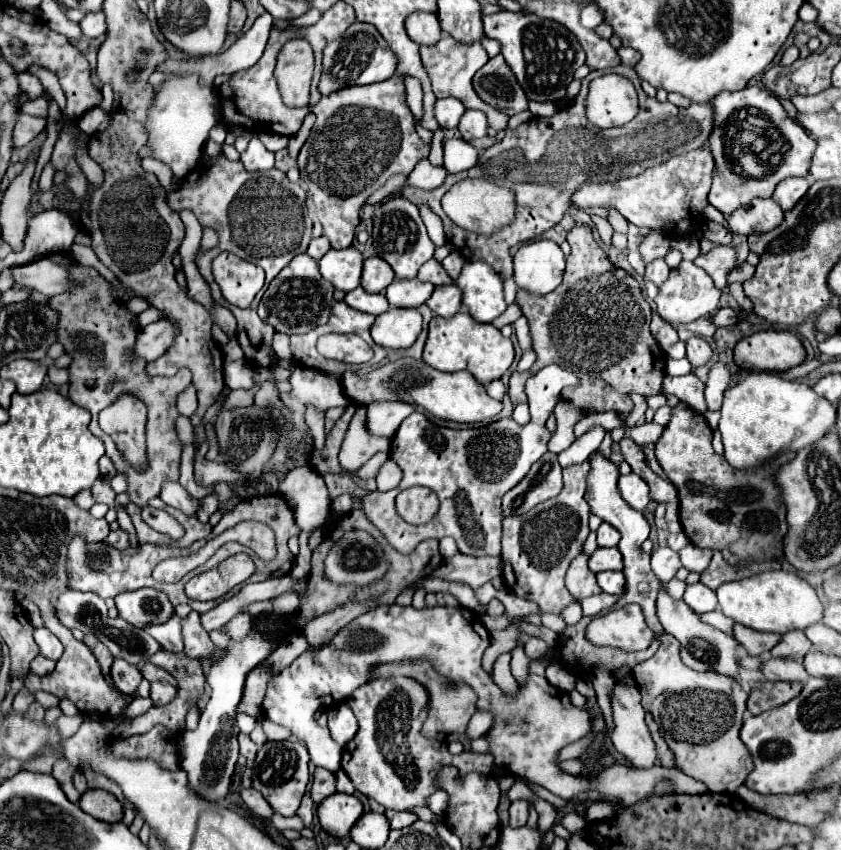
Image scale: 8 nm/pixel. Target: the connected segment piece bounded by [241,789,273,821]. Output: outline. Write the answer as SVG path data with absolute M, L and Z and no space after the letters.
M243 789L243 791L241 791L241 799L243 799L243 803L247 805L247 809L249 809L253 815L257 815L257 817L261 817L261 819L265 819L265 821L271 819L271 815L273 815L271 805L269 805L255 789Z

